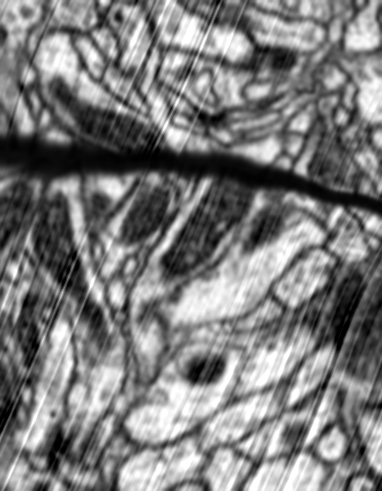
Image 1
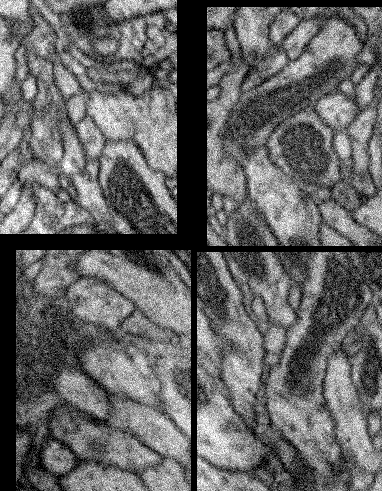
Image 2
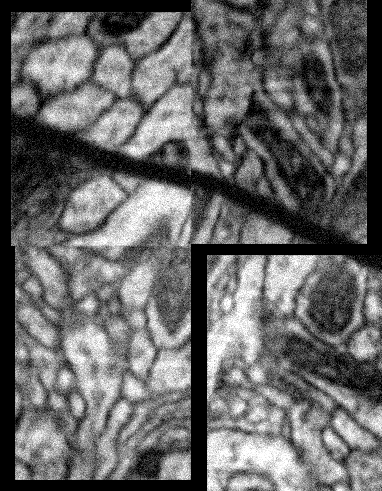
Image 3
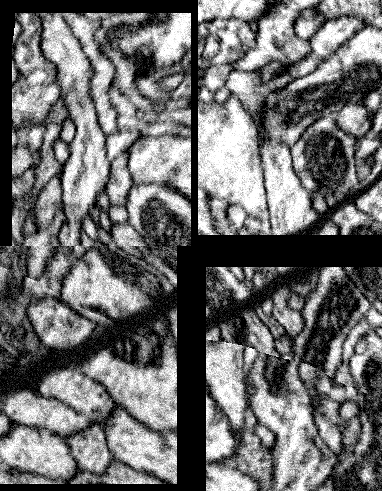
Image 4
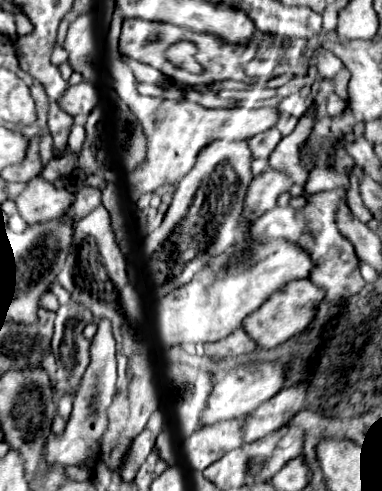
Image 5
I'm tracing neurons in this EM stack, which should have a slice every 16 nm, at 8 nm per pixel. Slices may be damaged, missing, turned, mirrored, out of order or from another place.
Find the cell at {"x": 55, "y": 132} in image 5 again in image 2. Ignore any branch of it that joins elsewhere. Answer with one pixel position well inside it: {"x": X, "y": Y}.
{"x": 361, "y": 130}

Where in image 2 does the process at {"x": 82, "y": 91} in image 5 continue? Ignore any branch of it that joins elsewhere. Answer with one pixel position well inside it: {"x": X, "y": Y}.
{"x": 336, "y": 110}

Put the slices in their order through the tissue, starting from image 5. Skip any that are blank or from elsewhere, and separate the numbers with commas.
5, 1, 2, 3, 4

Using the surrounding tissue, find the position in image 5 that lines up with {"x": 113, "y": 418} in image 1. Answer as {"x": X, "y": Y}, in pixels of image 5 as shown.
{"x": 150, "y": 435}

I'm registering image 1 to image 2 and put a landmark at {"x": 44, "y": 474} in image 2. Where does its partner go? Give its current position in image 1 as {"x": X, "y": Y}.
{"x": 345, "y": 461}

